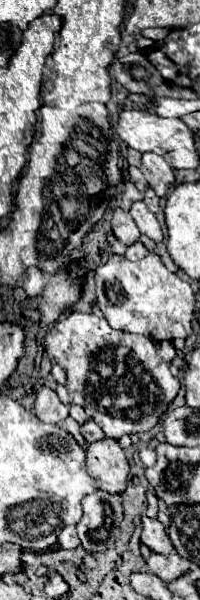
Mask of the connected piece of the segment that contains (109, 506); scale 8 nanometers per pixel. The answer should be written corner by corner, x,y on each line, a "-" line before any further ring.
95,490
83,500
83,518
77,524
81,546
87,552
103,552
119,538
119,524
123,520
123,506
119,494

